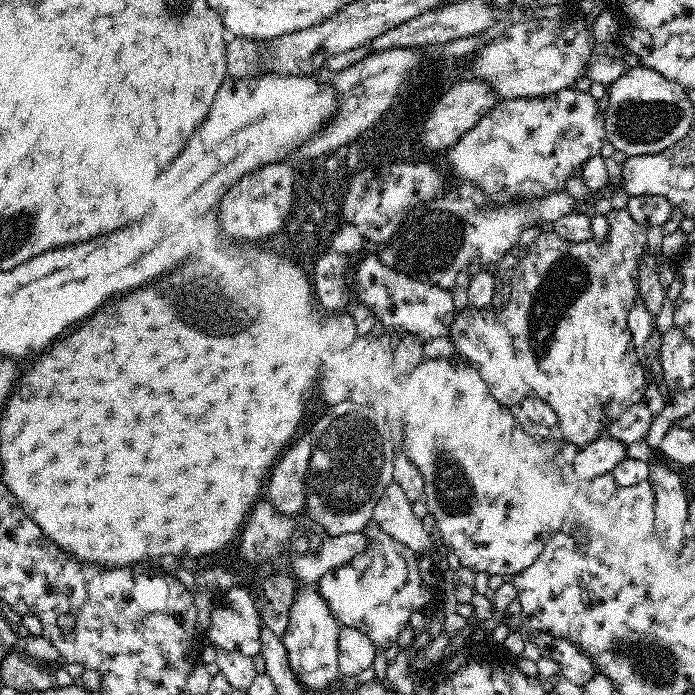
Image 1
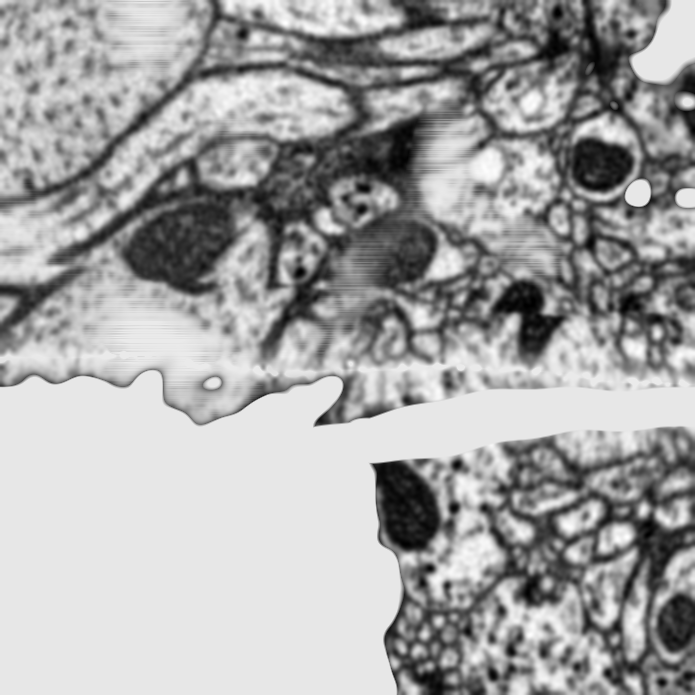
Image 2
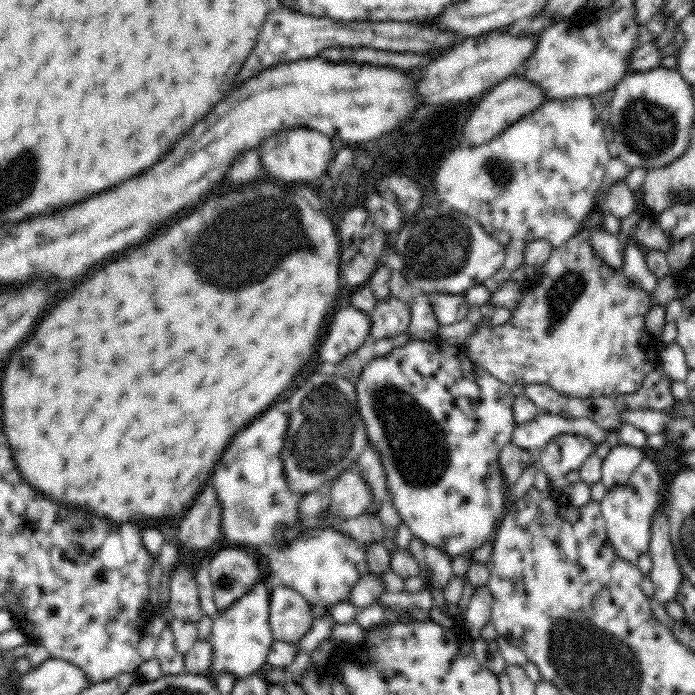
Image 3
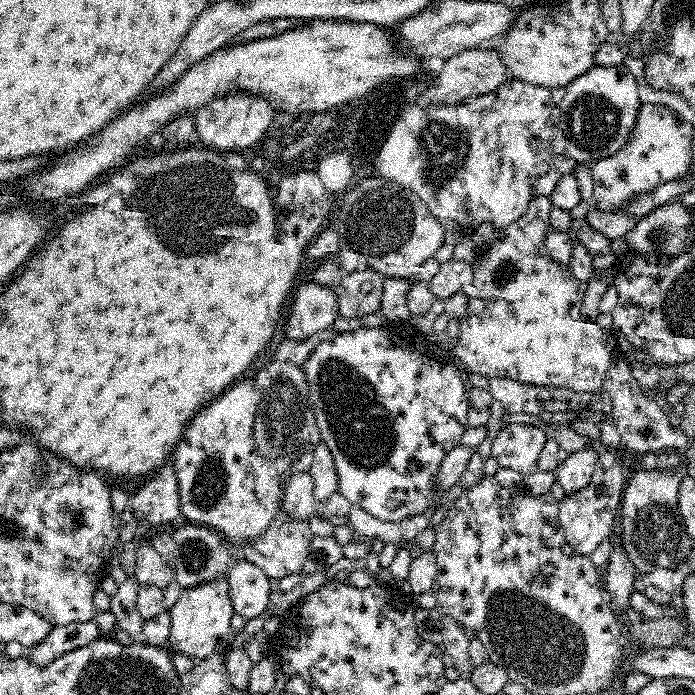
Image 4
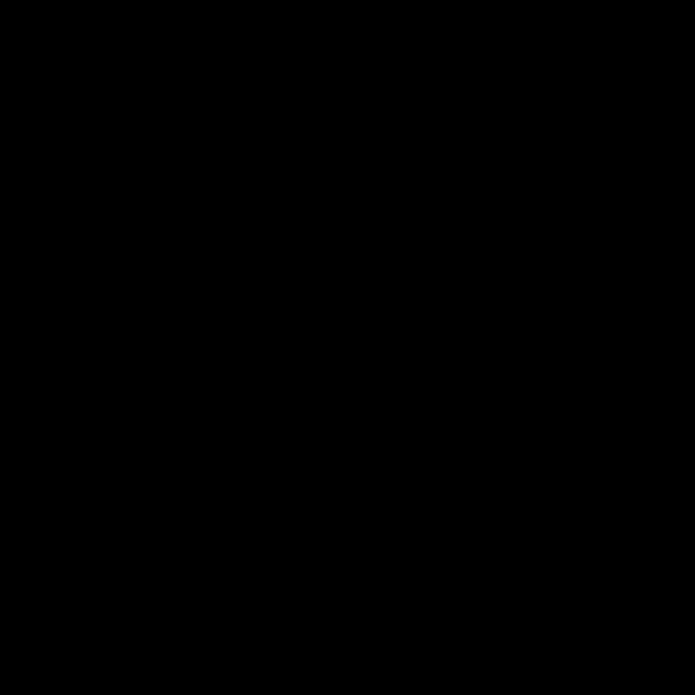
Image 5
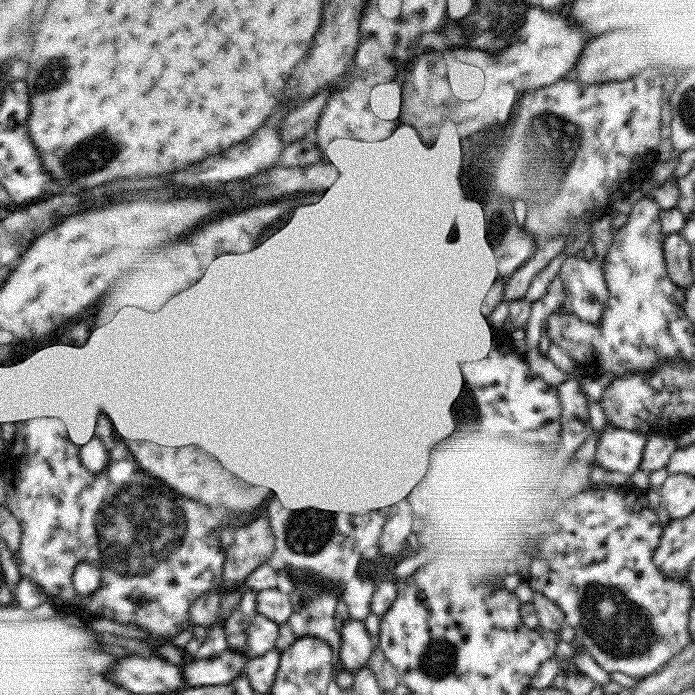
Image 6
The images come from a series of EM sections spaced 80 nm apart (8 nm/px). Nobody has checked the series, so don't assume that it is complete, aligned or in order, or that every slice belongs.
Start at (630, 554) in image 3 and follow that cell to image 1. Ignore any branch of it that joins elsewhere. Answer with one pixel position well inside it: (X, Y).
(633, 505)

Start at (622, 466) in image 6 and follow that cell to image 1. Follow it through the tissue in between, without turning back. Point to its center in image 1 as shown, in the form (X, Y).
(600, 458)

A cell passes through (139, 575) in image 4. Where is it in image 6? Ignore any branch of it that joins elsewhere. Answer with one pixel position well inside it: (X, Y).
(273, 604)

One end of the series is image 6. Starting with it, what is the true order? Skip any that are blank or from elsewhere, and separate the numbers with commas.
6, 4, 3, 2, 1

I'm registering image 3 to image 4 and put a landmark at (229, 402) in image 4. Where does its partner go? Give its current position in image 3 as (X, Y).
(269, 423)

